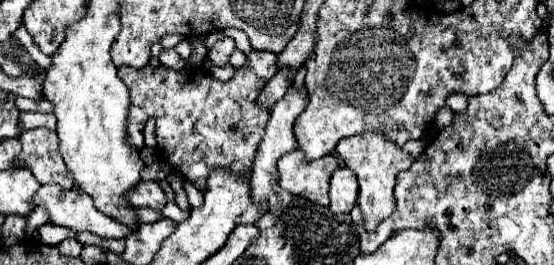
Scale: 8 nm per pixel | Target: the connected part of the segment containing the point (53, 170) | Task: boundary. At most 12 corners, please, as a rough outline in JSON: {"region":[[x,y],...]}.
{"region":[[24,130],[16,166],[40,184],[74,180],[58,154],[54,130]]}

